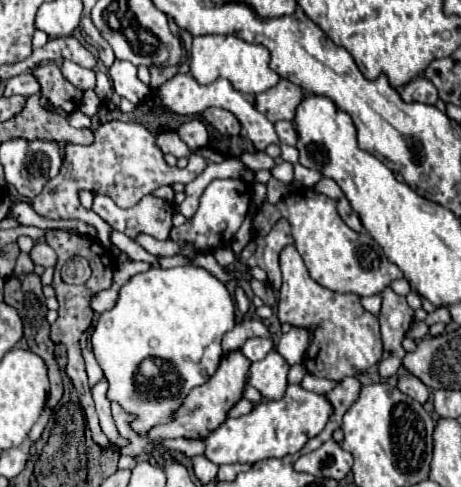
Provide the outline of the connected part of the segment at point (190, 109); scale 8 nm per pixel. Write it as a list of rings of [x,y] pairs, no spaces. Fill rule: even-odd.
[[[176,73],[172,79],[168,79],[166,83],[162,83],[158,87],[158,95],[160,95],[162,109],[168,109],[170,113],[176,113],[176,115],[200,115],[208,107],[222,107],[222,109],[232,111],[242,121],[242,129],[244,129],[246,137],[254,143],[254,147],[258,147],[258,151],[264,151],[268,145],[278,143],[274,125],[254,107],[254,103],[248,97],[244,97],[240,91],[236,91],[230,85],[230,81],[226,81],[226,79],[218,79],[210,85],[200,85],[190,73],[186,73],[186,75]]]

